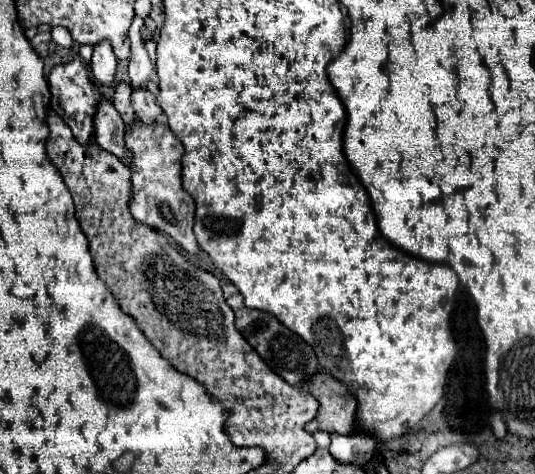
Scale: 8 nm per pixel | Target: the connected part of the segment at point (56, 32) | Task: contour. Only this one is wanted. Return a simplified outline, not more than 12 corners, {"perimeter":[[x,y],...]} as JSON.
{"perimeter":[[51,27],[51,39],[71,47],[73,39],[65,27]]}

